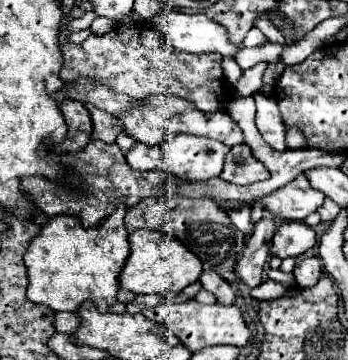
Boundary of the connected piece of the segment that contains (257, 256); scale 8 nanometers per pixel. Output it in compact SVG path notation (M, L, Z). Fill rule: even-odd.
M263 218L255 224L253 236L247 240L247 246L241 252L241 258L233 266L233 272L247 288L257 288L263 278L263 266L269 256L269 242L275 234L275 220Z

